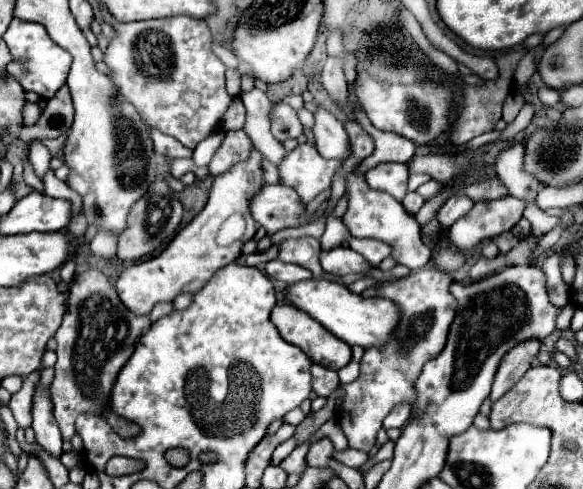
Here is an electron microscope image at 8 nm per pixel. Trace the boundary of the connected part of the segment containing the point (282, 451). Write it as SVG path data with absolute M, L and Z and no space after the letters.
M294 437L278 445L272 454L271 464L279 465L295 447L296 439Z

